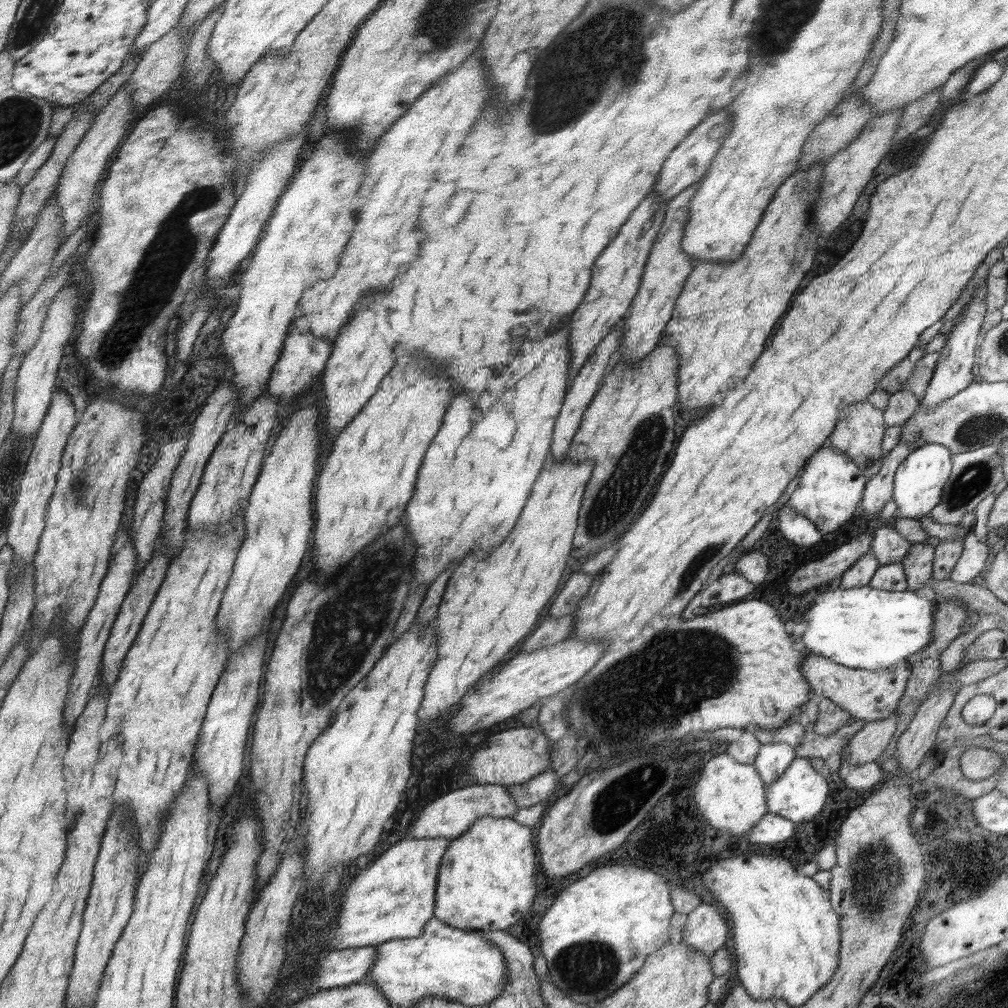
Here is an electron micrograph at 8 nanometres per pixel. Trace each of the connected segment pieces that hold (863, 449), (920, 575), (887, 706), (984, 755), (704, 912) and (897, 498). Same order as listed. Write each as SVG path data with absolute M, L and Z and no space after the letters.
M868 400L858 401L845 408L828 440L832 448L850 456L852 462L858 465L858 470L869 479L882 470L882 462L886 458L882 455L882 440L887 428L882 409L876 408Z
M928 541L913 543L901 564L907 578L907 588L917 591L933 576L935 547Z
M806 655L801 662L801 671L809 684L809 690L814 694L829 698L839 708L846 710L851 718L870 722L897 712L907 678L911 673L911 666L912 663L906 660L888 668L867 671L848 668L818 655Z
M969 746L959 754L959 767L969 782L979 781L992 776L1001 760L1001 756L996 751Z
M702 903L688 914L685 927L681 928L682 943L712 958L726 944L730 930L722 908Z
M923 443L916 448L894 473L893 500L902 517L917 519L924 515L928 516L931 508L940 502L944 484L952 472L952 453L941 444Z

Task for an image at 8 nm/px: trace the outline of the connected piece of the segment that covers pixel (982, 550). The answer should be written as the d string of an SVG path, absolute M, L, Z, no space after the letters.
M968 530L963 540L962 556L958 558L950 579L957 583L975 582L986 567L988 560L988 545L980 542L973 531Z

